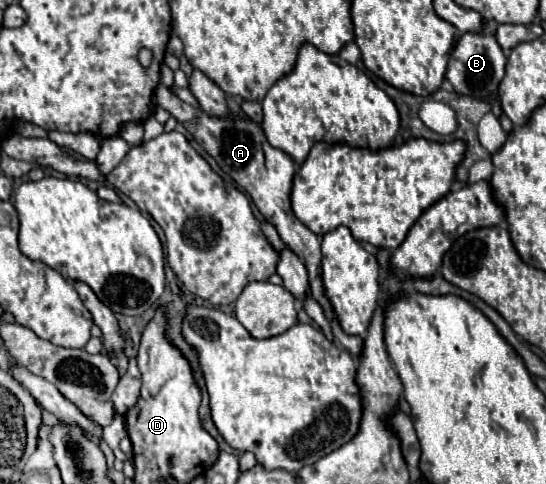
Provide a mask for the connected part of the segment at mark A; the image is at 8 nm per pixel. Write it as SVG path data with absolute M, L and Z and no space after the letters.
M158 85L154 95L152 95L152 103L154 107L162 107L166 109L170 115L174 115L184 127L188 127L192 131L192 135L204 145L204 149L216 159L216 163L220 165L220 169L230 175L254 201L254 205L258 207L258 211L264 215L266 221L270 221L276 229L280 239L300 257L300 261L306 265L308 269L308 281L310 281L310 293L312 297L320 303L320 307L324 309L328 321L332 321L332 333L334 339L354 357L362 355L362 347L364 347L364 339L358 335L346 335L338 323L338 317L324 293L324 285L322 285L322 255L320 255L320 237L316 233L312 233L304 223L300 223L300 219L292 213L290 207L290 191L292 191L292 177L296 173L294 169L294 161L268 145L268 165L266 165L266 157L264 157L264 149L262 145L266 143L264 131L260 125L256 125L254 121L244 121L244 119L230 119L230 117L210 117L206 113L202 113L200 109L194 109L188 103L182 103L172 91L170 87Z

